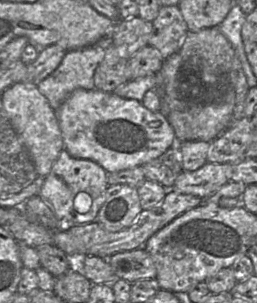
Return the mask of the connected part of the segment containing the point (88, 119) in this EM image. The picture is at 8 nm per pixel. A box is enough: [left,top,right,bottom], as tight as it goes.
[55,89,178,173]

